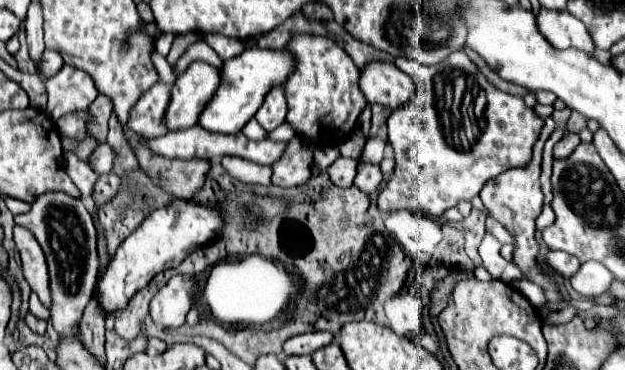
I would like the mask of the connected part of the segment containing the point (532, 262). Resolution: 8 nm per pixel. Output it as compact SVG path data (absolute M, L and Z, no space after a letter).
M551 117L545 119L545 125L541 129L539 141L535 143L533 149L533 159L519 169L509 169L505 173L501 173L499 177L491 179L489 183L485 183L485 187L481 189L481 201L485 205L485 209L489 211L489 215L493 219L497 219L515 239L515 251L513 251L513 263L521 269L521 273L525 275L527 281L539 285L545 293L545 299L549 303L563 303L563 295L559 293L557 283L553 281L553 275L543 269L543 263L537 259L539 255L539 243L535 239L535 219L539 217L541 209L543 209L543 193L541 193L541 185L539 185L539 173L541 173L541 153L543 153L543 143L547 141L547 137L553 133L555 123Z

